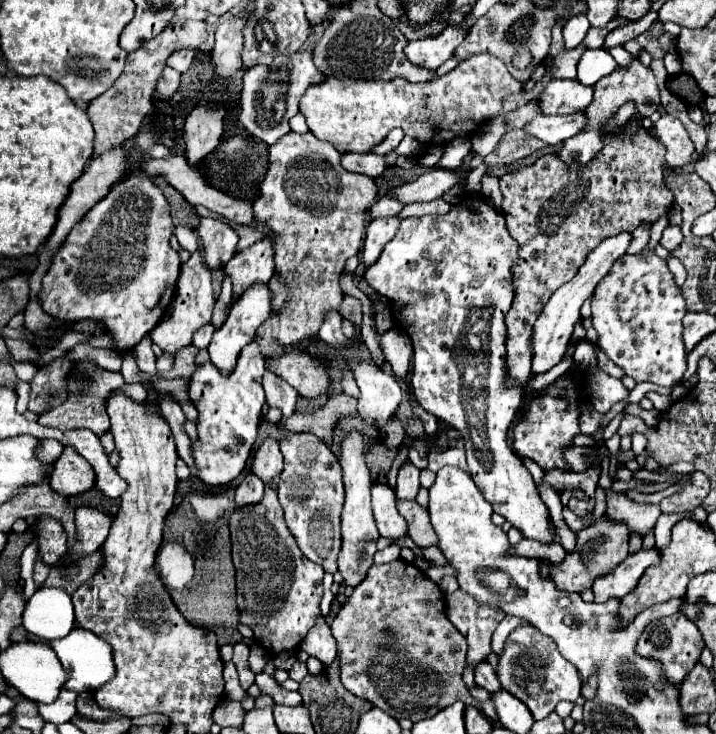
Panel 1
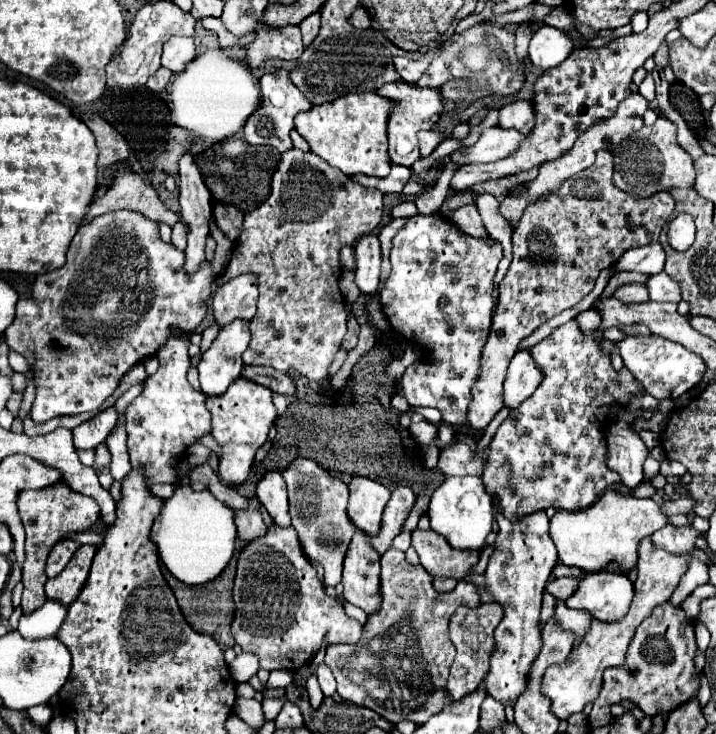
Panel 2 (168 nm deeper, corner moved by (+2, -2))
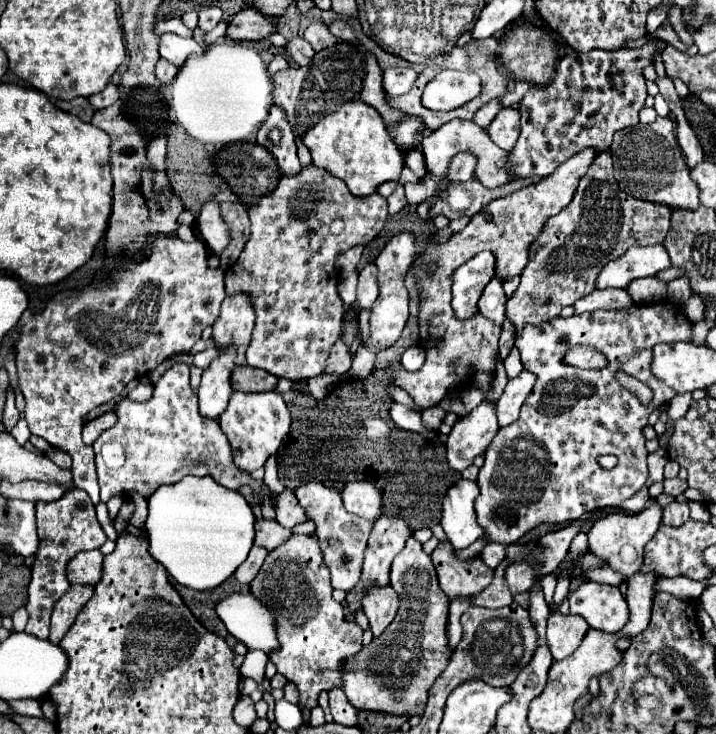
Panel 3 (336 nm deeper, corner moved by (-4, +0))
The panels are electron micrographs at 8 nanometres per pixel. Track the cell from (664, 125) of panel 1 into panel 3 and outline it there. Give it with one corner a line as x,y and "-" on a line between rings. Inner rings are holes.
658,117
652,125
634,125
618,131
610,145
610,153
616,181
630,197
668,205
670,209
694,211
700,207
698,187
690,179
690,169
674,135
674,123
668,117

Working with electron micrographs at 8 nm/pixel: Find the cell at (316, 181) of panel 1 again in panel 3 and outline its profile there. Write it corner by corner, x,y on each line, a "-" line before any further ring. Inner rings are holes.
308,165
304,167
298,175
294,177
282,177
278,187
268,195
268,197
262,197
258,205
250,207
248,209
248,215
250,215
250,221
252,221
252,235
250,235
250,241
246,243
240,259
226,271
226,293
228,295
236,295
236,293
246,293
252,301
252,307
254,307
254,313
256,313
256,325
254,325
254,333
252,333
252,345
248,347
246,351
246,359
248,359
248,365
250,367
258,367
258,369
264,369
266,373
272,373
276,377
286,377
290,381
298,381
298,379
310,379
310,377
316,377
324,371
326,367
326,359
328,359
328,353
330,353
330,347
340,339
342,335
342,327
344,327
344,303
338,295
338,279
340,279
340,273
336,271
336,257
346,251
346,249
352,249
356,245
366,245
370,243
378,233
380,229
384,227
386,219
388,219
388,205
386,205
386,199
378,193
370,195
370,197
352,197
352,193
348,191
348,187
344,185
344,181
332,177
330,173
324,173
324,169
318,169
314,165

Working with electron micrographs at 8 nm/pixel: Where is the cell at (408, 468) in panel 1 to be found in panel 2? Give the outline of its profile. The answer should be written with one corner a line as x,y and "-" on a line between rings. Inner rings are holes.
398,487
384,511
384,519
382,519
382,529
376,537
370,537
370,545
382,555
388,551
388,547
392,545
392,539
400,533
400,527
404,523
404,519
408,517
408,513
412,511
416,503
416,495
410,487

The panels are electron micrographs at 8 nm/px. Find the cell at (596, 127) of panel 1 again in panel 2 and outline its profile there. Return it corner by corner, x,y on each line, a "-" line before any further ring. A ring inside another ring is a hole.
632,91
632,93
618,105
618,111
616,111
614,117
602,119
602,121
594,123
594,127
590,127
590,129
586,129
582,135
578,135
574,147
572,147
566,155
562,155
562,157
558,157
558,159
552,159
550,163
544,163
544,165
540,167
538,177
530,183
530,187
528,187
518,199
510,199
510,197
506,199
506,197
504,197
504,199
500,201
500,211
502,211
502,215
506,217
506,221
510,223
510,227
514,227
514,225
518,223
518,219
520,219
520,215
522,215
522,211
524,211
524,207
526,207
528,203
536,201
540,195
546,195
546,193
550,193
550,191
556,191
558,185
560,185
564,179
568,179
568,177
576,175
578,171
590,167
590,165
594,163
596,151
600,151
600,149
614,149
614,147
618,147
618,143
622,143
622,139
626,139
626,137
630,137
634,131
642,129
642,127
644,127
642,117
644,117
644,113
646,113
648,109
650,109
650,103
648,103
638,91

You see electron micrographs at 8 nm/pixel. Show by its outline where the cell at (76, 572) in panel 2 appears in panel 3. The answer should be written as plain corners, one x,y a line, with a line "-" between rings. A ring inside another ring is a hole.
72,585
66,591
66,595
56,603
52,613
50,637
48,637
52,643
58,643
66,635
66,631
72,627
78,613
82,611
82,607
92,597
92,593
94,593
94,587
90,585

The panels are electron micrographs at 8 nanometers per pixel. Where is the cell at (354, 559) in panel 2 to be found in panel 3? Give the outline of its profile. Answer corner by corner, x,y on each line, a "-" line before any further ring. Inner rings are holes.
372,587
364,597
364,613
370,621
370,629
374,637
380,637
384,629
396,617
400,607
400,597
392,587

